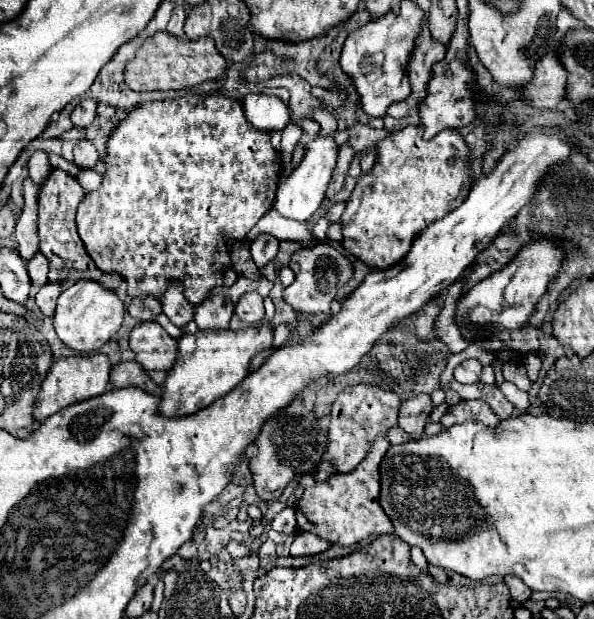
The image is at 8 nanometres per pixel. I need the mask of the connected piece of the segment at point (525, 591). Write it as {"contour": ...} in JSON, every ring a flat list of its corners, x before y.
{"contour":[[505,577,505,585,509,587,509,593,515,603,523,603,531,595,531,589,519,577]]}

